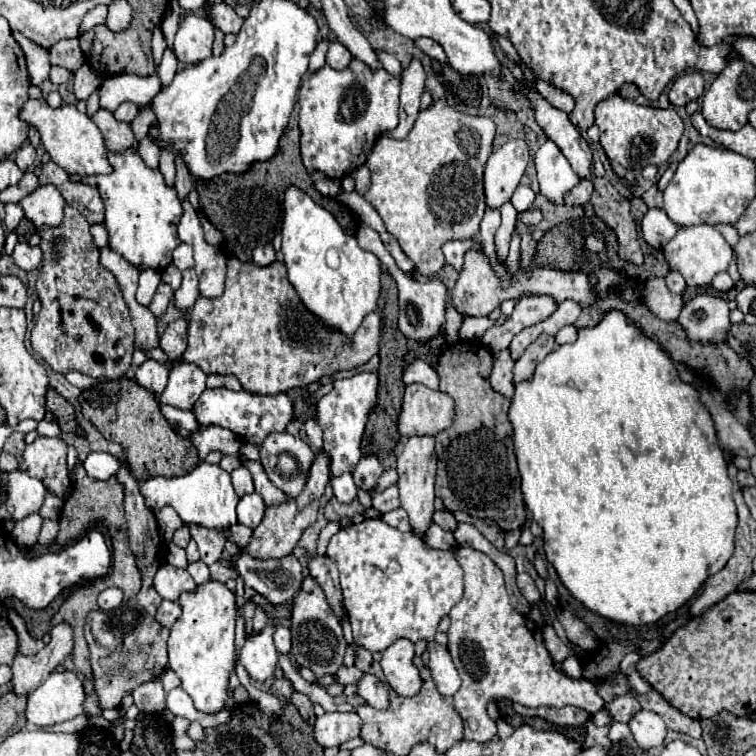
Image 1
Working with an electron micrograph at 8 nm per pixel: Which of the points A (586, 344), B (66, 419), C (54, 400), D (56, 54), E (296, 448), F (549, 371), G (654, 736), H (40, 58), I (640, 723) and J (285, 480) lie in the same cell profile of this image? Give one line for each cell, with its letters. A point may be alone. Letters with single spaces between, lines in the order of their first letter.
A F
B C
D
E J
G I
H

